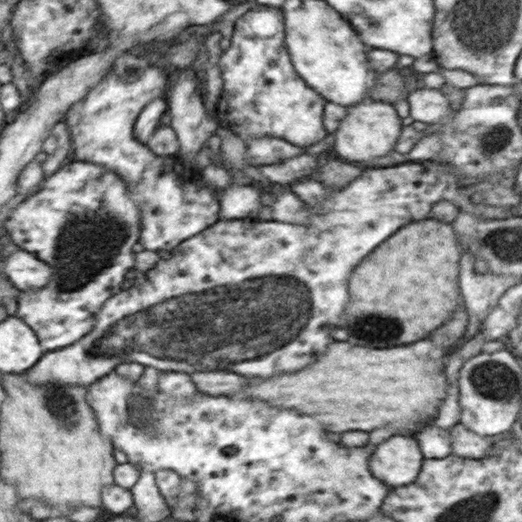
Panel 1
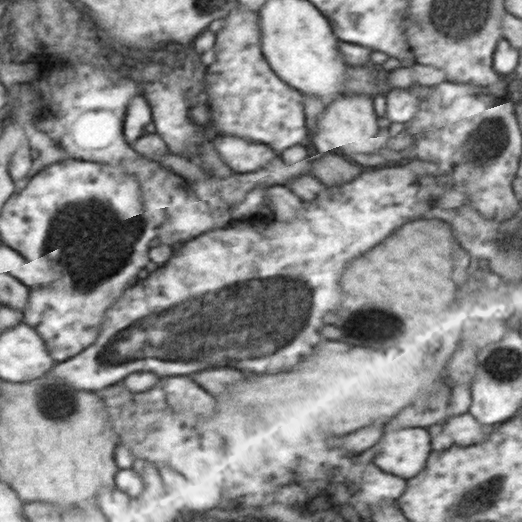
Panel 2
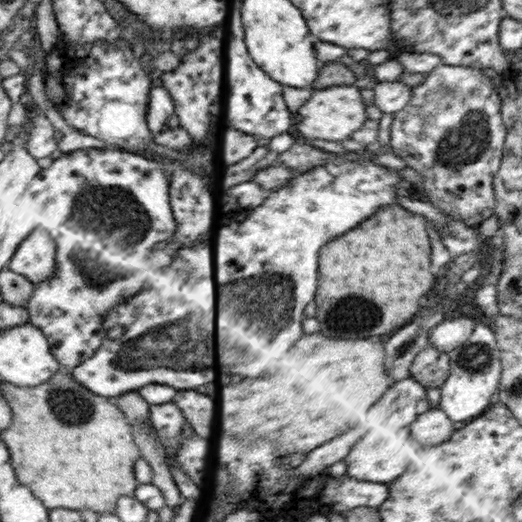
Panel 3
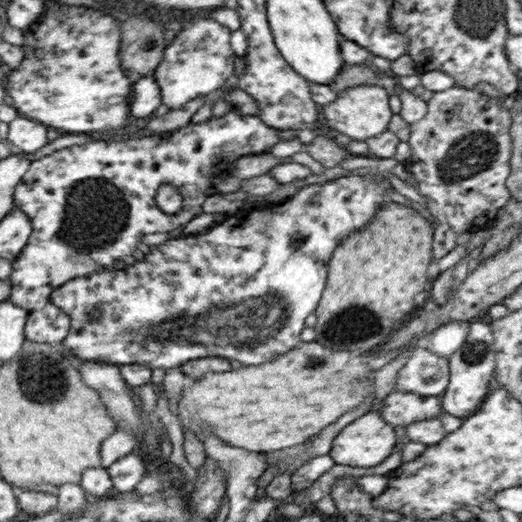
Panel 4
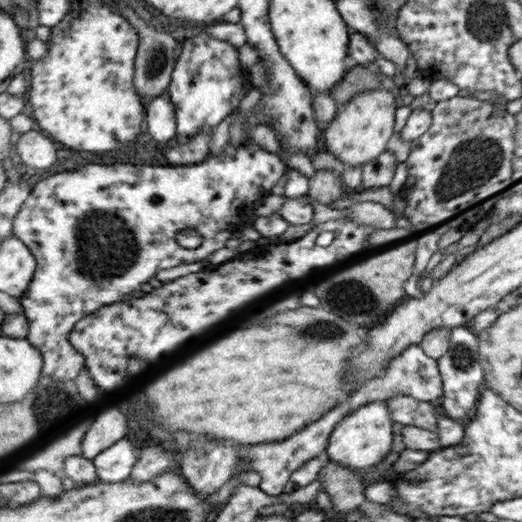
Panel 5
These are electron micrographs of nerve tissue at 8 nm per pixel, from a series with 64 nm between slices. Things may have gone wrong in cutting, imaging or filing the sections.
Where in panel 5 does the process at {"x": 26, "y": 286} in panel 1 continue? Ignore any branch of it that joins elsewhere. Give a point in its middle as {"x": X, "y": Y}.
{"x": 16, "y": 264}

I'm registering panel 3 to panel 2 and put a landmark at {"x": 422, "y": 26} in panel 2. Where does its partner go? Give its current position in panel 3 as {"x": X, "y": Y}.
{"x": 419, "y": 13}

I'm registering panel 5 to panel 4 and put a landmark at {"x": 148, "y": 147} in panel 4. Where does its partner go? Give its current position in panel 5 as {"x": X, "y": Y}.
{"x": 167, "y": 181}

